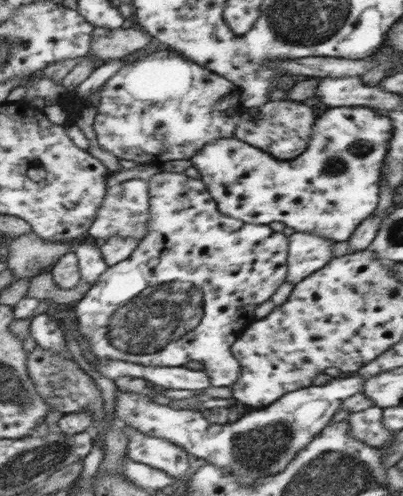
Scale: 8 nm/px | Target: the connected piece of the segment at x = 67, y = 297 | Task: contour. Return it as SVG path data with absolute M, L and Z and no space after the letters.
M48 272L31 279L31 286L27 290L27 298L37 300L53 299L56 303L70 303L81 301L93 285L82 282L77 288L67 290L60 288L55 280L53 272Z

